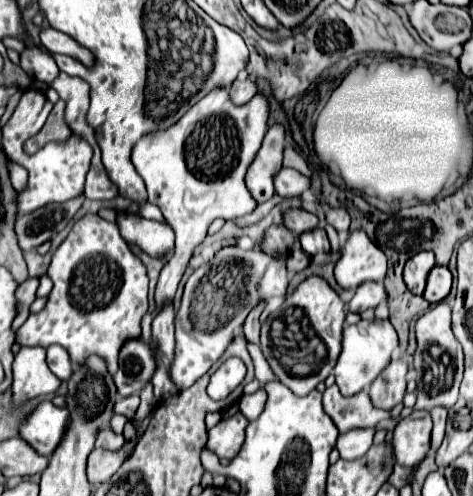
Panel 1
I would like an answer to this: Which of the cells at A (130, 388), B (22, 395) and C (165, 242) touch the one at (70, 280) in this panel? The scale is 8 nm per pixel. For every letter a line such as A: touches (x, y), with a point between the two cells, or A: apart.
A: touches (120, 350)
B: touches (34, 345)
C: touches (121, 234)

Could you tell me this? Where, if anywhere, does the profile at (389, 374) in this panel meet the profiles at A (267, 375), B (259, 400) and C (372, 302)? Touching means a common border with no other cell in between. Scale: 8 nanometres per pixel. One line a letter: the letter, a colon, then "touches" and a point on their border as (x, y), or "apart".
A: apart
B: apart
C: apart

